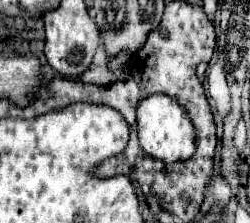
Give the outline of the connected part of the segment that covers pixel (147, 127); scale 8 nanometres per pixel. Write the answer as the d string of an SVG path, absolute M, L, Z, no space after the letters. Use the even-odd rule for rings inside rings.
M153 95L139 103L137 109L137 123L139 123L139 143L153 159L175 163L185 161L195 151L195 127L185 113L185 109L169 95Z

